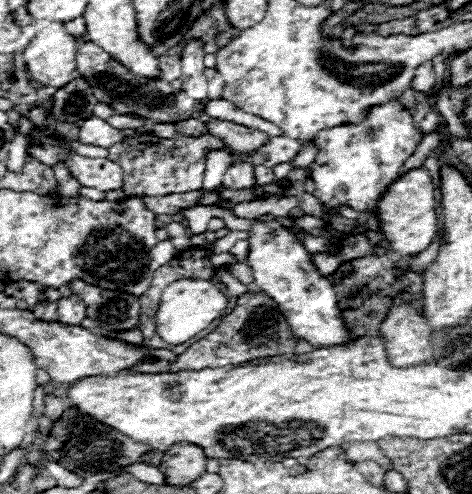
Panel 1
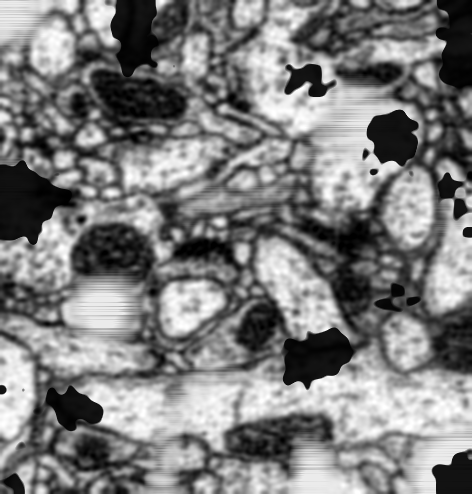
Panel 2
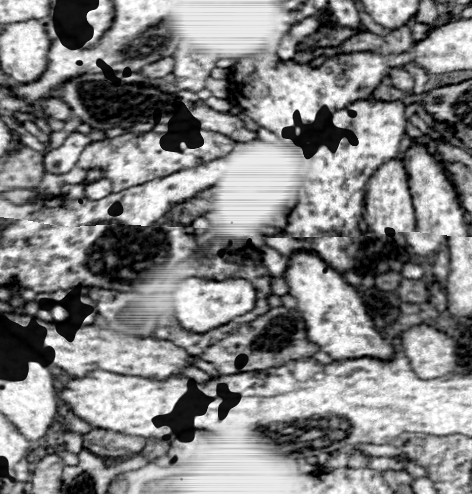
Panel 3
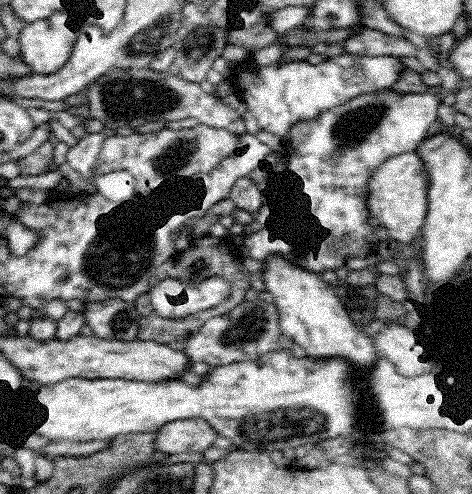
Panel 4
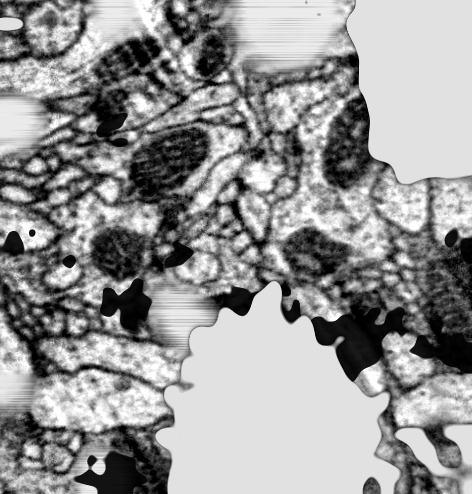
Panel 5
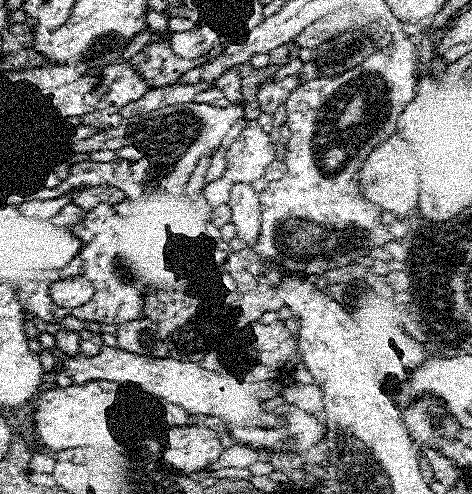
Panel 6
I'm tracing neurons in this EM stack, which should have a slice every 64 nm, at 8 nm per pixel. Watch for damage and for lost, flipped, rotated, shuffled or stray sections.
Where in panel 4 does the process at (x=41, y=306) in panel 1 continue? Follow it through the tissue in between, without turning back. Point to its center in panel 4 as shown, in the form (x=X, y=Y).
(x=42, y=329)

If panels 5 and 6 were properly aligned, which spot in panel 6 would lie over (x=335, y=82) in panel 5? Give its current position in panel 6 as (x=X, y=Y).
(x=323, y=67)

